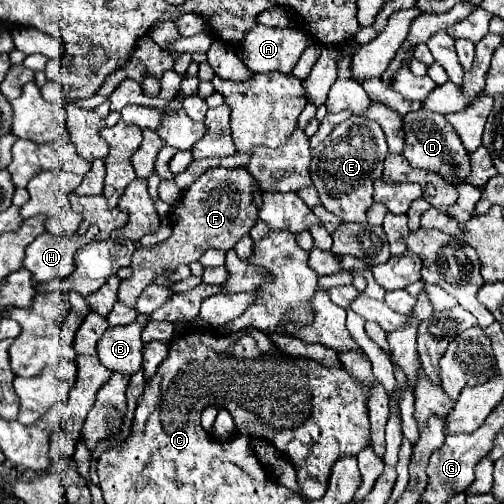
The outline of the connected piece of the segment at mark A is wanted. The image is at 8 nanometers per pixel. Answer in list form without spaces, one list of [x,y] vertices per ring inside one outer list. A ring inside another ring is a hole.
[[[258,24],[254,30],[246,34],[242,44],[238,46],[238,56],[252,72],[284,72],[292,76],[292,68],[296,66],[300,54],[310,46],[310,38],[300,28],[270,28]]]

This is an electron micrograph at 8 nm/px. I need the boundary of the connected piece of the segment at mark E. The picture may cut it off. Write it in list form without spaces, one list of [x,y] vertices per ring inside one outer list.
[[[352,116],[338,124],[328,134],[328,140],[324,140],[320,148],[312,150],[310,176],[322,206],[336,214],[342,222],[364,222],[366,210],[374,204],[374,180],[382,176],[386,154],[386,138],[376,122],[362,116]]]

